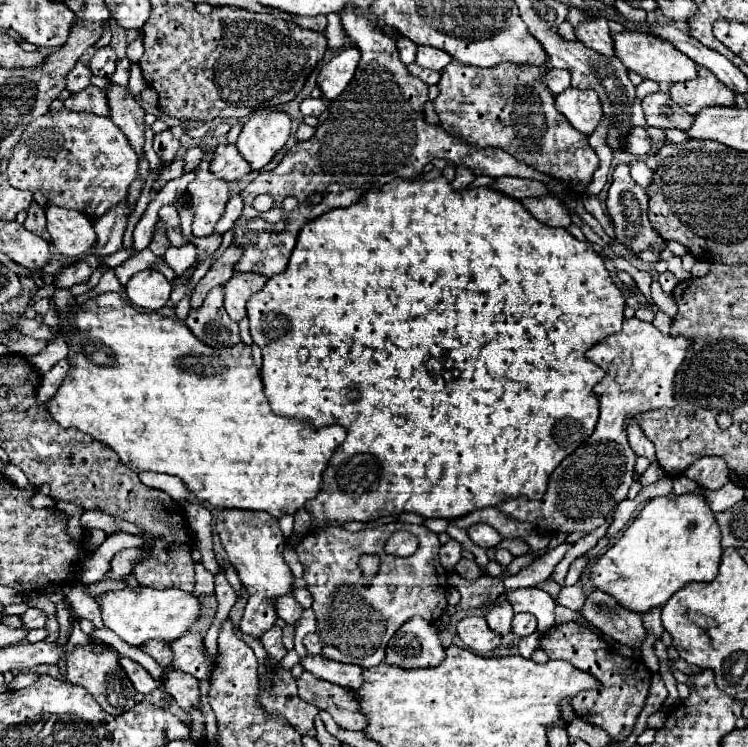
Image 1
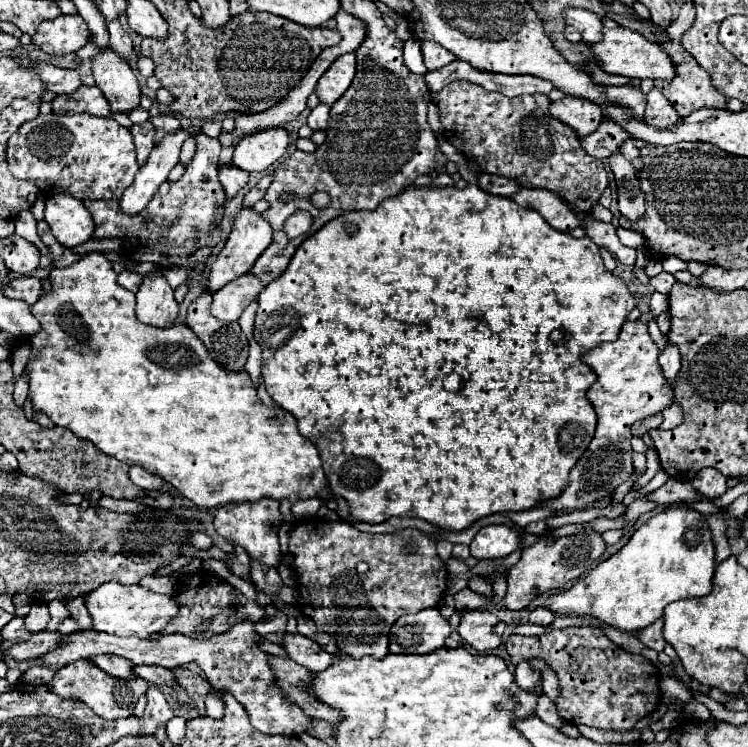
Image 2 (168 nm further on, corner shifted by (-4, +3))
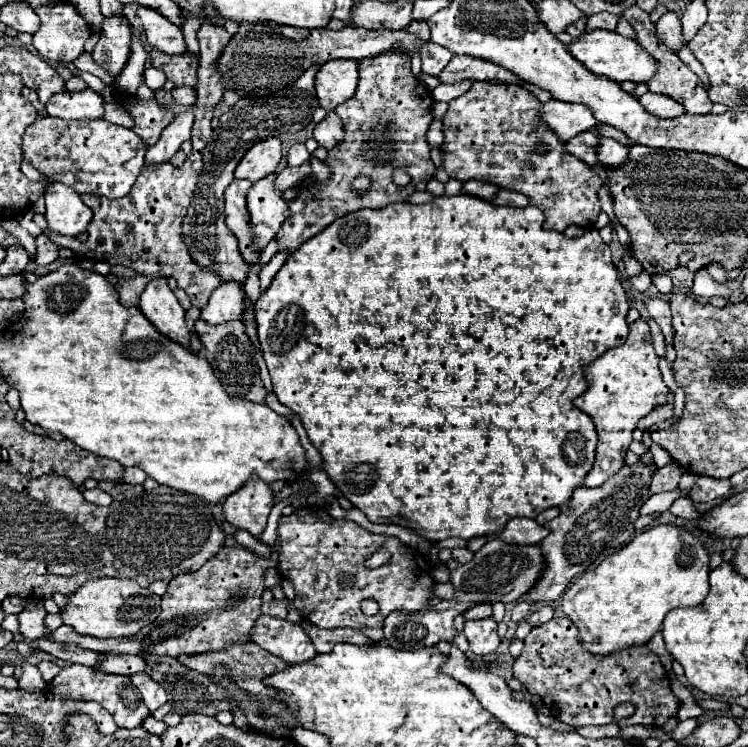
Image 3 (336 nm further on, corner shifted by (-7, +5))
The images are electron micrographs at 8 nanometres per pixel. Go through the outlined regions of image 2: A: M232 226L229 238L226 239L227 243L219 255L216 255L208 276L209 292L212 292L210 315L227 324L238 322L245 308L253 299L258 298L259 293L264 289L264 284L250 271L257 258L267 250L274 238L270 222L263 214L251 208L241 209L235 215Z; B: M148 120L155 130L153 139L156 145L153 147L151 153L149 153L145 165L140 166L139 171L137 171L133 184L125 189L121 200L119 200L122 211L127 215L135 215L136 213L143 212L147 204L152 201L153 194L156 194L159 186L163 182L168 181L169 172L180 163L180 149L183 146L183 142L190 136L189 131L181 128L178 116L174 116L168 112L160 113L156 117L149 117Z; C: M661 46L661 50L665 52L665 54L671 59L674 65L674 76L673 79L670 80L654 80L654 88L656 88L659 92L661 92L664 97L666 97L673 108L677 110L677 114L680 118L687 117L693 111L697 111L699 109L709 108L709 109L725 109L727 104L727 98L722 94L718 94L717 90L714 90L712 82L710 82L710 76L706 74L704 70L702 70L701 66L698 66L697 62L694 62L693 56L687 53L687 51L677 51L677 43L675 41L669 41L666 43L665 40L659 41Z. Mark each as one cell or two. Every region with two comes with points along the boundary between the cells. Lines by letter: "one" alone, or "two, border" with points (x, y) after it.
A: two, border (250, 272), (238, 276), (212, 292)
B: two, border (180, 128), (169, 132), (155, 143)
C: one

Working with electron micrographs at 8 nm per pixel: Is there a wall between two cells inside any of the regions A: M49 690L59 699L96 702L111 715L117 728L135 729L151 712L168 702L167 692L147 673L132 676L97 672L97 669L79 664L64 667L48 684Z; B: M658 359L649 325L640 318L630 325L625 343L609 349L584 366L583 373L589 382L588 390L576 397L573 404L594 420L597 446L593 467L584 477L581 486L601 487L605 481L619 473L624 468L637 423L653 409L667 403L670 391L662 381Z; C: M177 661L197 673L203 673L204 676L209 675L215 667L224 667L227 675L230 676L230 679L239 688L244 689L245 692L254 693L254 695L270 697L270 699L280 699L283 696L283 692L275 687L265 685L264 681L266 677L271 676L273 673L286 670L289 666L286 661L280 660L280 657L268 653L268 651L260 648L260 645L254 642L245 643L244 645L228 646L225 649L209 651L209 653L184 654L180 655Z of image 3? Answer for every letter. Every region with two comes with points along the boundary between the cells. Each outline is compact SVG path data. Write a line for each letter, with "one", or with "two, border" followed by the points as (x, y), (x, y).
A: two, border (130, 676), (129, 678), (132, 683), (140, 691), (143, 703), (151, 711)
B: one
C: one

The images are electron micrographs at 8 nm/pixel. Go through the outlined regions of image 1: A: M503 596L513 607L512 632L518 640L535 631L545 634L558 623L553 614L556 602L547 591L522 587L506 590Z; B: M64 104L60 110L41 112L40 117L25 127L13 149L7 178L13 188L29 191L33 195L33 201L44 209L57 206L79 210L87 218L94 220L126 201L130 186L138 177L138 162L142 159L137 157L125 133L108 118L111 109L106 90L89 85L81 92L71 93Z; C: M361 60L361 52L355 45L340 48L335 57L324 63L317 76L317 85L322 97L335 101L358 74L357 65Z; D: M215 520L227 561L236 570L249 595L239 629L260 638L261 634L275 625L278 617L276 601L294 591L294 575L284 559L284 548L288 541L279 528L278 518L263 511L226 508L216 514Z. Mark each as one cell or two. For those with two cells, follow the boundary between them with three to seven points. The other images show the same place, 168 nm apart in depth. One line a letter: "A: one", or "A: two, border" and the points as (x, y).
A: two, border (514, 613), (520, 611), (530, 613), (537, 621), (538, 630)
B: two, border (63, 107), (75, 111), (89, 111), (107, 117)
C: one
D: one

